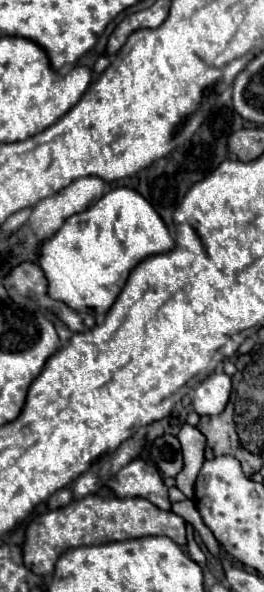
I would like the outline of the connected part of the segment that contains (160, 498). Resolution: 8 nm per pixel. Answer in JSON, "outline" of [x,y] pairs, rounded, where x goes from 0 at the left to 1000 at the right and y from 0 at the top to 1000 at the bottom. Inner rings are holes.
{"outline":[[[519,774],[466,787],[405,821],[443,831],[451,841],[549,841],[610,861],[648,861],[648,848],[633,841],[633,821],[617,806],[576,780]]]}

